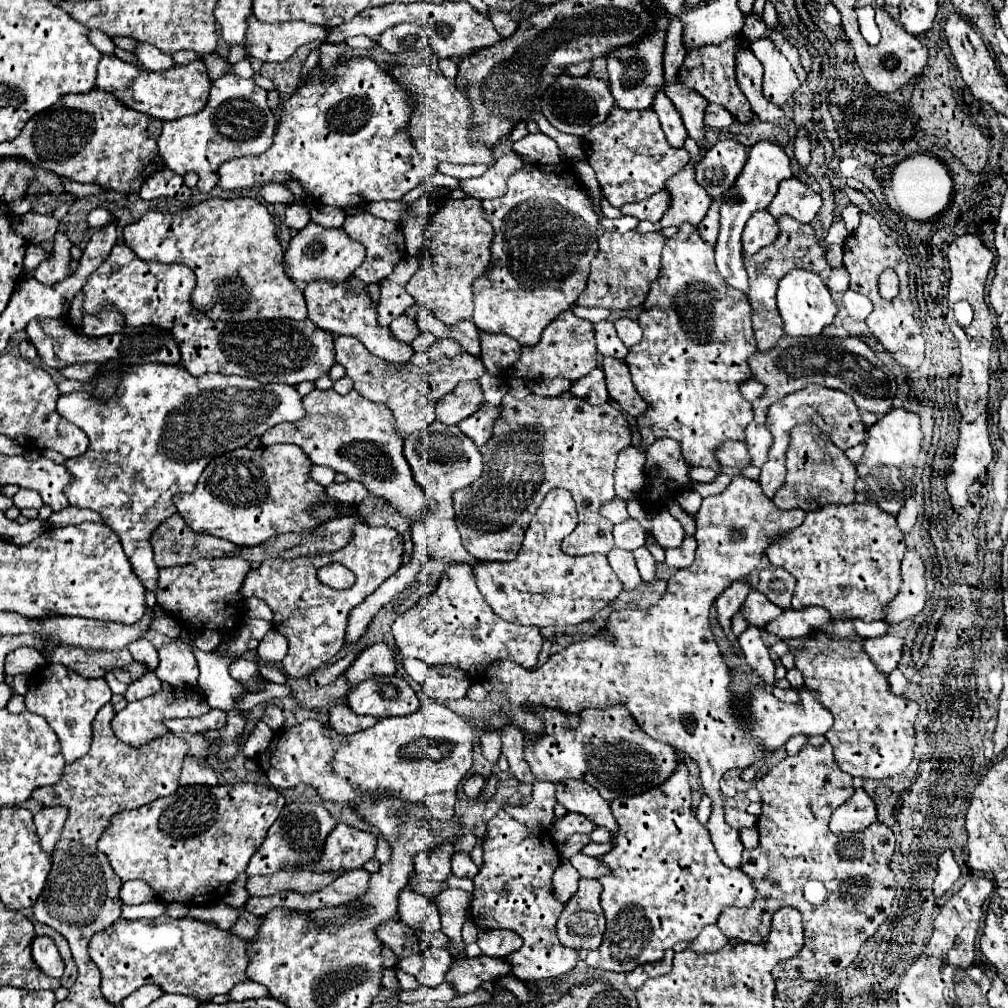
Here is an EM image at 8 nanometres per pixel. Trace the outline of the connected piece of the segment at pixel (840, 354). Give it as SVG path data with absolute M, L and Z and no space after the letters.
M823 334L813 338L789 338L781 336L781 342L769 354L753 354L753 380L761 382L765 386L765 398L753 402L753 422L745 428L745 444L751 456L753 466L763 466L767 462L769 446L773 444L773 438L765 426L765 412L773 402L779 402L791 392L797 392L809 384L807 376L801 376L801 370L815 370L815 384L841 390L849 394L859 410L873 412L873 414L885 414L893 406L893 398L897 392L895 374L893 370L879 360L879 356L857 336L847 338L827 338Z

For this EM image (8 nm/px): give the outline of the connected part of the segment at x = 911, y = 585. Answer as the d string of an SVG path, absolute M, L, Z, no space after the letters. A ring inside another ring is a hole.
M907 550L901 562L903 584L899 588L897 598L887 608L887 616L885 616L887 624L899 624L901 620L917 616L925 608L925 600L927 600L925 566L915 566L915 562L921 562L919 552ZM907 562L911 562L911 566L905 566Z

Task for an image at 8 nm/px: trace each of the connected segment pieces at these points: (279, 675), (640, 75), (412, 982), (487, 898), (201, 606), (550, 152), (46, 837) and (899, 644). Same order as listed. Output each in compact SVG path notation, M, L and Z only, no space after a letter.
M259 666L259 672L261 672L263 678L267 678L267 680L271 680L271 682L287 684L287 676L285 676L279 668L275 668L275 666Z
M665 16L657 18L657 30L647 38L641 38L633 46L623 46L607 56L609 70L609 88L615 103L623 110L645 110L651 108L653 96L663 88L663 50L665 50L665 34L669 28L669 20Z
M395 968L395 970L397 970L397 978L399 978L403 990L417 990L417 988L419 988L419 982L417 982L415 976L409 976L409 974L405 974L405 972L399 970L399 968Z
M500 810L495 818L489 820L489 828L485 832L485 844L483 844L483 866L479 874L473 878L475 890L473 890L473 900L471 900L471 916L473 916L473 922L481 930L505 928L505 930L517 932L523 938L523 946L511 956L507 956L507 960L513 966L513 974L523 982L561 976L569 972L571 968L575 968L577 958L579 958L575 950L565 948L557 938L557 918L563 912L563 904L553 896L551 876L555 868L559 866L559 862L561 860L549 836L549 830L523 826L517 820L513 820L504 810Z
M237 556L225 558L209 558L209 560L195 560L193 564L185 566L171 566L161 568L157 578L157 604L173 616L181 628L187 632L201 632L201 630L215 630L221 636L235 632L243 622L243 604L241 598L241 582L245 574L251 570L251 562L241 560Z
M541 132L527 134L525 138L517 140L513 144L513 150L523 156L529 156L533 162L541 162L541 164L559 164L563 160L563 154L557 148L557 144Z
M43 806L37 814L35 814L35 826L37 826L37 834L41 840L41 848L51 854L55 842L61 836L63 824L67 820L67 808L63 806Z
M885 634L881 638L871 638L871 640L865 640L865 650L873 660L873 664L881 672L889 674L891 670L897 668L897 662L903 656L903 638L891 636L891 634Z

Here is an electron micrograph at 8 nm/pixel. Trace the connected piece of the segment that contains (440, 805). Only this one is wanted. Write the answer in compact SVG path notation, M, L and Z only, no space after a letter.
M427 704L407 716L383 718L373 728L357 732L353 736L341 736L329 724L323 724L319 720L305 720L303 724L297 724L293 728L277 730L269 748L259 754L257 762L275 790L293 788L305 782L317 788L323 798L349 806L353 806L357 798L367 794L367 790L373 794L397 794L403 796L403 800L409 804L425 802L435 818L447 820L453 816L457 788L473 766L475 732L477 730L473 720L465 720L443 704Z

